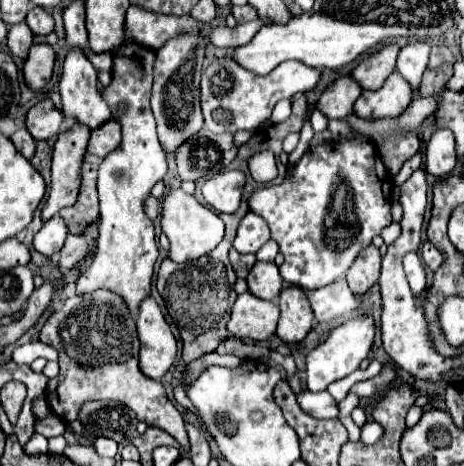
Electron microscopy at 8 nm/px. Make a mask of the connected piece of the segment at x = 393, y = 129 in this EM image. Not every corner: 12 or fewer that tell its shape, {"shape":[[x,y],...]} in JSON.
{"shape":[[416,99],[394,119],[346,117],[354,131],[376,141],[396,175],[420,149],[418,129],[436,99]]}

